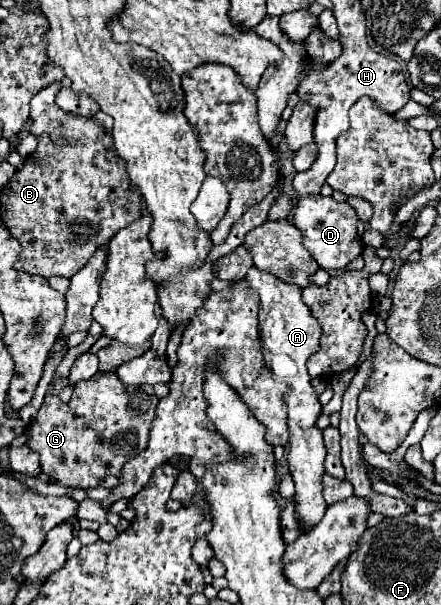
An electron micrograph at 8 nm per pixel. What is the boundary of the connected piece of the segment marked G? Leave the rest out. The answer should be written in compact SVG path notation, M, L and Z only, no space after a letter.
M98 371L92 379L78 381L68 403L58 399L64 387L66 379L54 381L36 421L28 427L28 447L40 455L42 471L52 473L56 483L78 489L96 487L106 475L118 475L122 463L146 447L158 397L152 385L124 385L114 371Z

